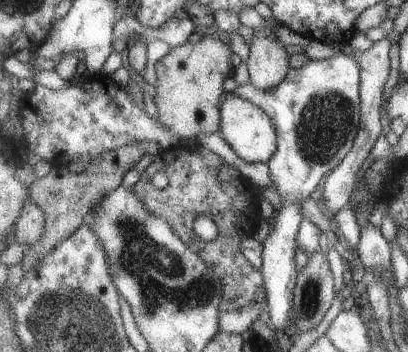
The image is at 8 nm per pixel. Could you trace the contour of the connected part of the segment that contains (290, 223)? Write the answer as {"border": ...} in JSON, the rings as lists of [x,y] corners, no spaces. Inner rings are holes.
{"border":[[[335,55],[331,59],[311,60],[306,65],[292,69],[287,79],[277,87],[269,90],[259,89],[257,85],[250,83],[239,86],[234,91],[235,95],[259,104],[259,107],[271,115],[279,133],[279,151],[271,159],[273,179],[277,183],[279,193],[283,195],[285,207],[278,213],[272,222],[271,232],[265,241],[265,265],[262,270],[267,281],[270,313],[272,317],[272,329],[275,333],[287,331],[287,327],[295,320],[295,289],[298,287],[299,261],[297,261],[297,237],[302,229],[305,219],[303,215],[303,203],[309,197],[318,197],[328,175],[334,172],[345,158],[354,150],[362,123],[362,81],[363,67],[355,55]]]}

